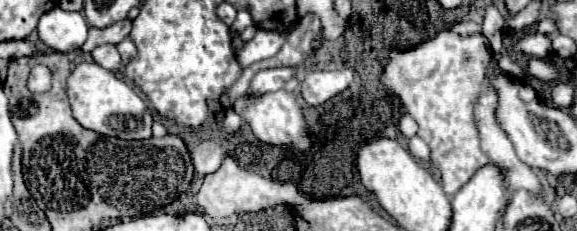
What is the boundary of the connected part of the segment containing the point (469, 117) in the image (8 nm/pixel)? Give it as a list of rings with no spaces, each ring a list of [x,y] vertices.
[[[442,31],[436,39],[430,39],[408,51],[392,51],[388,65],[382,73],[382,83],[386,89],[400,97],[404,111],[408,111],[418,121],[418,137],[430,147],[430,163],[440,171],[440,183],[446,195],[454,195],[482,165],[488,163],[488,155],[480,149],[478,127],[474,121],[474,99],[478,97],[480,83],[492,67],[490,43],[486,35],[476,33],[470,37],[460,37],[454,31]]]

